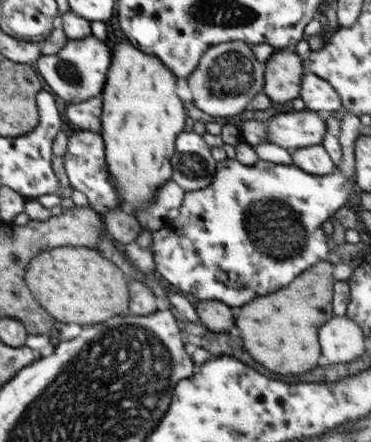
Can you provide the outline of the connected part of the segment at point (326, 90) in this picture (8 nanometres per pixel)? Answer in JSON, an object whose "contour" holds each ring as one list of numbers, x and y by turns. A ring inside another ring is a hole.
{"contour":[[304,72,301,81,299,98,303,100,306,109,309,111,327,110,337,111,343,109,343,102,335,88,317,74]]}

